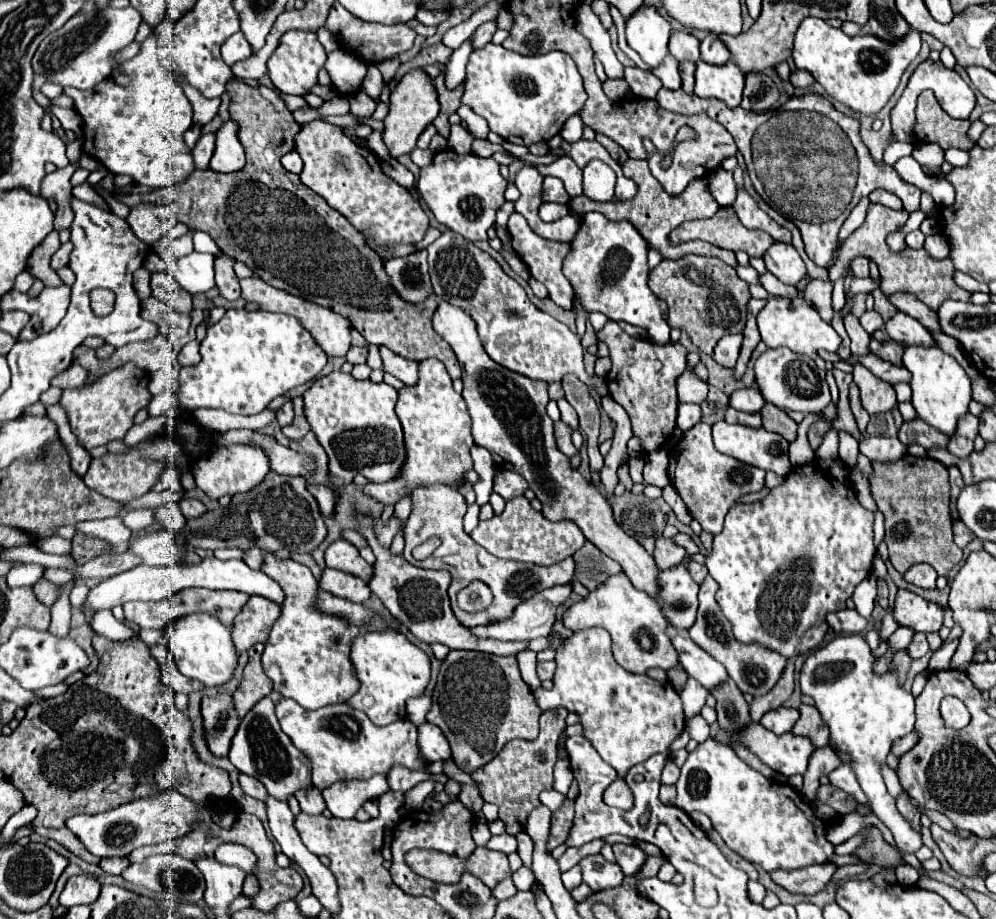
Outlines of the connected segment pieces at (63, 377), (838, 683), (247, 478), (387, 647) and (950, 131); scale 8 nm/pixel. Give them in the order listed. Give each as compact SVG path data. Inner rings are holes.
M71 365L69 369L65 369L63 373L59 373L57 377L53 377L51 385L53 387L59 387L59 389L75 389L75 387L81 387L87 379L87 371L81 367L81 365Z
M839 635L805 659L801 669L801 691L815 699L815 707L829 725L831 739L839 751L853 757L851 767L857 773L863 793L873 805L873 813L891 829L901 851L915 853L923 845L921 833L901 817L895 799L887 793L881 777L881 761L885 761L893 741L913 731L915 701L913 695L899 685L891 669L885 675L875 675L873 663L875 657L861 635Z
M239 443L227 447L215 447L211 453L197 459L191 467L195 485L203 489L211 499L219 499L221 495L245 493L255 485L259 485L267 473L269 473L269 457L265 449L257 445L239 445Z
M363 633L351 643L351 663L359 679L359 691L349 699L353 709L363 711L375 725L389 725L405 717L405 701L423 695L429 683L429 657L403 633Z
M931 91L919 95L915 109L915 143L937 143L941 149L957 147L969 151L975 141L967 137L971 121L957 121L949 117L937 103Z

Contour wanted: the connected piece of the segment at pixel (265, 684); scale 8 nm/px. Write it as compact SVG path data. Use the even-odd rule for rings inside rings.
M257 643L249 649L249 663L243 669L243 679L237 687L237 691L233 693L233 701L235 701L235 709L239 713L239 717L243 717L259 699L267 697L273 691L271 679L263 673L261 667L261 654L264 651L264 645Z

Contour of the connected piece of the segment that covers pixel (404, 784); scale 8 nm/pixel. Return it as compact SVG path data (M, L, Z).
M393 765L389 771L389 785L393 791L409 791L411 787L415 787L417 783L425 781L429 777L427 771L411 771L403 765Z

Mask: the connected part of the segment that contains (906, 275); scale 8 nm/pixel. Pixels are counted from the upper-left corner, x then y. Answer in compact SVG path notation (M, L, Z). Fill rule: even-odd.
M870 203L869 211L865 217L865 223L843 243L843 247L839 249L839 259L837 263L831 267L829 271L829 278L831 282L835 282L843 275L848 275L849 261L851 257L855 255L867 255L867 259L875 261L877 267L879 267L879 273L881 273L881 291L885 295L891 295L891 293L897 293L897 291L907 291L907 293L913 293L919 301L923 301L929 309L937 311L939 305L947 299L957 299L957 301L969 301L971 299L971 293L967 293L965 289L959 289L953 281L953 275L955 273L955 265L951 261L951 257L947 259L933 259L929 257L929 253L925 249L911 249L911 247L905 247L901 253L893 253L885 239L889 233L893 231L899 231L905 221L907 221L907 213L901 209L901 211L893 211L889 207L883 207L878 203Z

